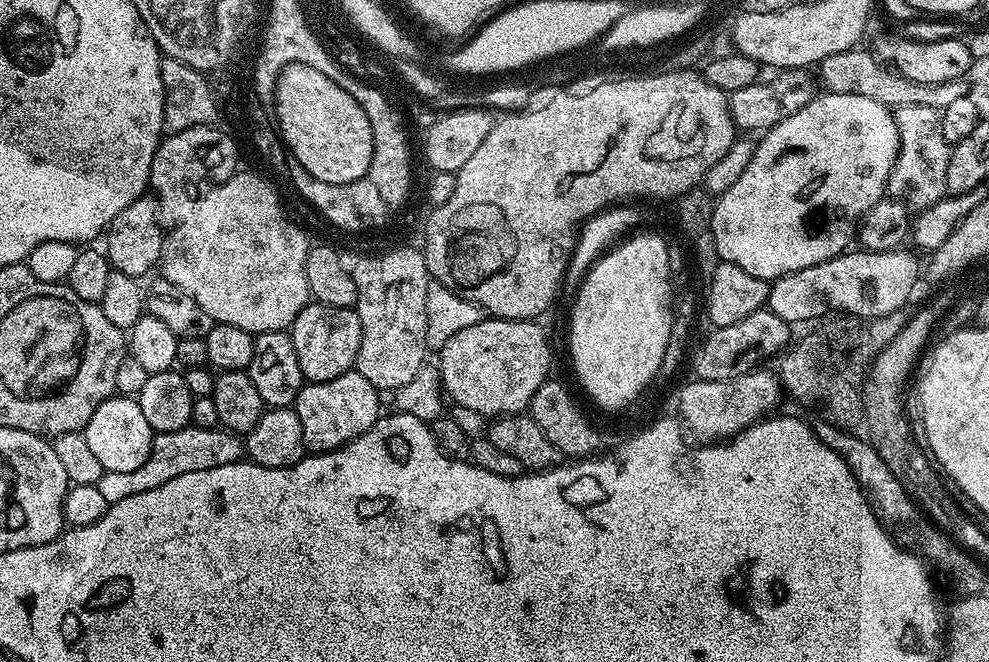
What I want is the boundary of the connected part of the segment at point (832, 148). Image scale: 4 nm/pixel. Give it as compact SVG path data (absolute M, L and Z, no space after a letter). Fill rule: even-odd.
M825 91L814 97L806 106L802 106L802 110L790 114L790 118L778 122L778 126L769 128L759 137L759 140L755 145L753 157L746 166L746 170L739 175L738 182L735 182L734 186L725 193L715 197L712 205L712 233L716 243L716 255L723 263L742 266L746 274L754 274L754 278L762 278L771 282L794 270L806 270L806 266L818 266L818 262L826 262L830 258L841 256L846 251L851 245L848 243L851 240L853 243L858 232L858 225L864 219L864 215L885 195L892 167L900 152L900 135L891 107L882 102L876 102L873 98L864 98L859 94L838 94Z

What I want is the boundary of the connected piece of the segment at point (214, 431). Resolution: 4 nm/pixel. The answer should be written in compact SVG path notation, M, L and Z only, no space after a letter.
M191 426L178 431L157 433L153 437L152 450L142 466L130 471L104 472L97 488L108 504L117 504L124 498L143 491L157 489L172 478L197 470L214 469L216 466L239 463L245 455L246 448L239 435L221 428L193 428Z

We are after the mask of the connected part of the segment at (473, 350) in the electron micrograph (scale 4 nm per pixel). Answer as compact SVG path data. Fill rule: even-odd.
M485 318L458 330L438 350L440 382L447 399L489 418L523 413L552 368L552 348L538 325L531 320Z

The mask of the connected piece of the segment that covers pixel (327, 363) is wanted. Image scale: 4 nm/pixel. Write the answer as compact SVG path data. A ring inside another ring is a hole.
M310 302L298 318L294 318L290 335L305 381L313 384L330 382L330 378L338 378L355 369L358 346L362 346L362 322L355 307L339 308Z

